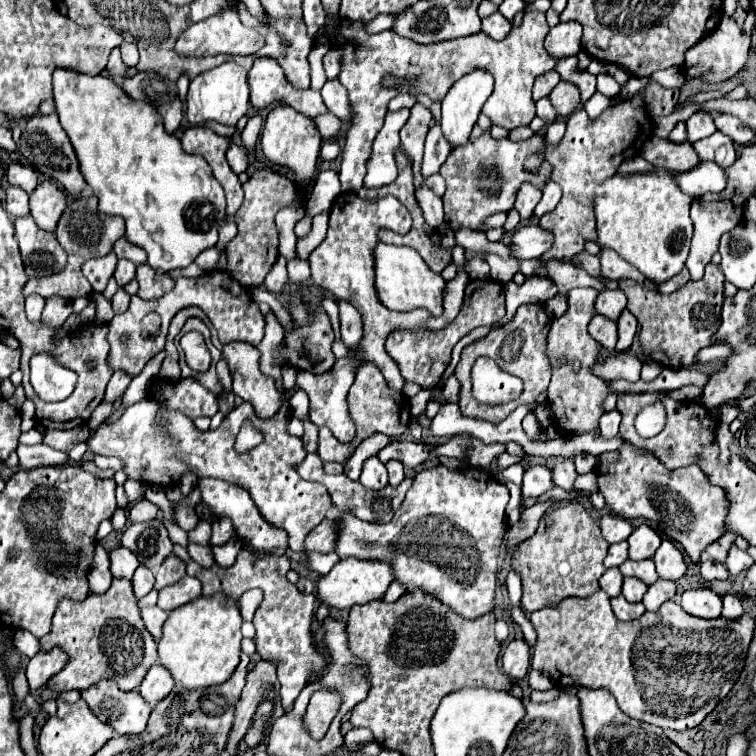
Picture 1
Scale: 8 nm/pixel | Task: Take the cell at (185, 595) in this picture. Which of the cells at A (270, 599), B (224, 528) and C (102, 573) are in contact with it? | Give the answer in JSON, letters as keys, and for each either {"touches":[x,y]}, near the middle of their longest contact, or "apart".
{"A":{"touches":[196,579]},"B":"apart","C":"apart"}

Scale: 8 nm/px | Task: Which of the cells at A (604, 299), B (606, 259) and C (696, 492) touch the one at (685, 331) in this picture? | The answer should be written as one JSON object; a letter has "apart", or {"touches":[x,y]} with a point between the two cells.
{"A":{"touches":[625,296]},"B":{"touches":[638,283]},"C":"apart"}

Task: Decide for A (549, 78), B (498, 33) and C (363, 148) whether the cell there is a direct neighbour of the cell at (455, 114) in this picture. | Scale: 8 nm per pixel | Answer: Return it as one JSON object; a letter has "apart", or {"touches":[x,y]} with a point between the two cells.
{"A":"apart","B":"apart","C":{"touches":[467,73]}}

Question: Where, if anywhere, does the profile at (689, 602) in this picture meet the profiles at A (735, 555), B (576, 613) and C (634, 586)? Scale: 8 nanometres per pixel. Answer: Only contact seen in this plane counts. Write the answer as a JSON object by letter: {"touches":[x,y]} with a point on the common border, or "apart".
{"A":"apart","B":{"touches":[695,615]},"C":"apart"}

